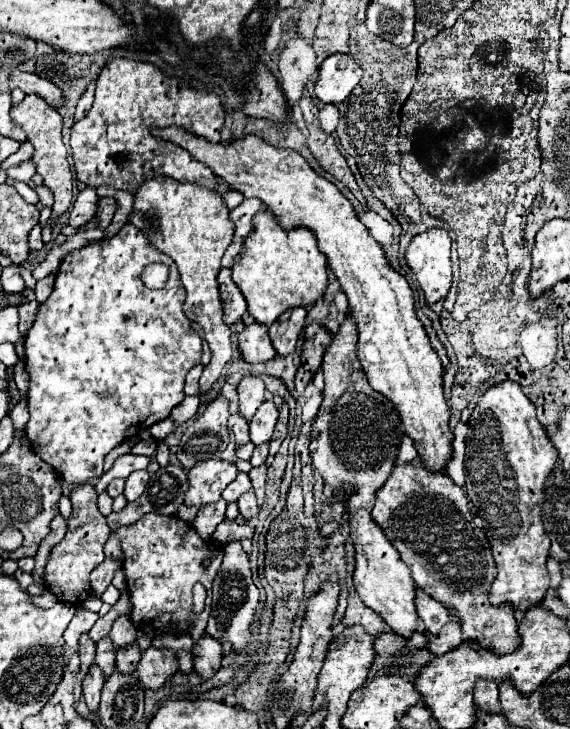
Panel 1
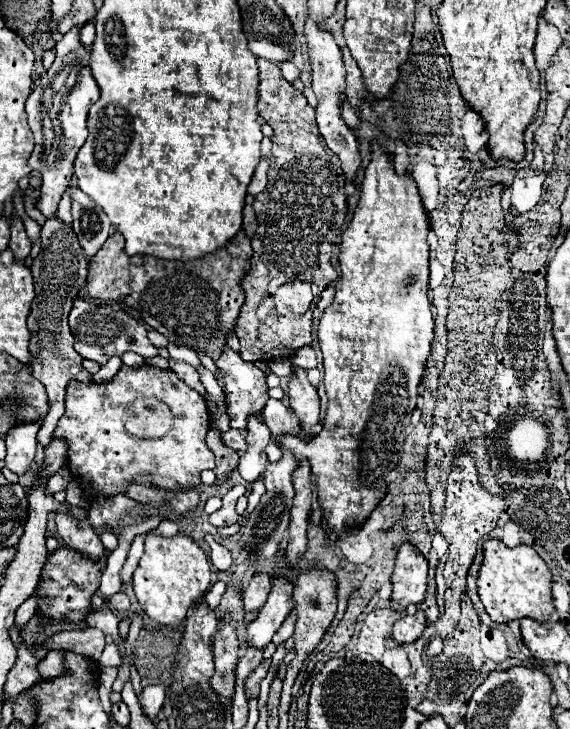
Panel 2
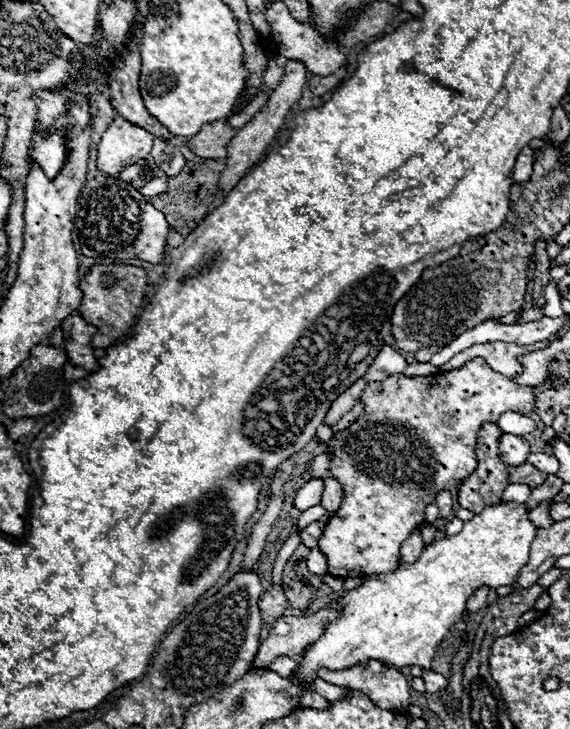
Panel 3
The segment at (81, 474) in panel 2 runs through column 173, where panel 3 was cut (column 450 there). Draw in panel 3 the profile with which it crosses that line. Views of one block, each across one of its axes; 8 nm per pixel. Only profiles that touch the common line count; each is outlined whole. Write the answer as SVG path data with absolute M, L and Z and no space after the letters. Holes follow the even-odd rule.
M474 358L470 362L466 362L462 368L452 370L452 372L438 372L432 376L416 376L416 378L408 378L404 374L392 374L388 378L384 378L382 382L370 382L364 392L360 402L364 404L364 412L360 414L360 418L356 422L352 422L346 430L342 432L334 432L334 436L326 442L328 444L328 452L330 452L330 474L342 484L344 490L344 500L340 504L340 508L332 514L332 520L324 526L324 532L318 540L318 548L320 552L326 556L328 560L328 574L332 576L342 576L342 578L356 578L356 576L366 576L366 574L386 574L392 572L398 564L400 564L400 546L402 542L418 528L426 522L424 518L424 508L428 504L432 504L438 496L438 492L442 490L450 490L452 486L456 486L458 482L462 482L464 478L468 478L474 470L476 470L476 454L474 454L474 446L478 440L478 430L482 424L492 422L498 424L498 418L504 412L518 412L518 414L528 414L534 410L534 388L528 386L520 386L512 380L508 380L504 374L494 372L484 358ZM444 414L452 414L450 424L444 424Z

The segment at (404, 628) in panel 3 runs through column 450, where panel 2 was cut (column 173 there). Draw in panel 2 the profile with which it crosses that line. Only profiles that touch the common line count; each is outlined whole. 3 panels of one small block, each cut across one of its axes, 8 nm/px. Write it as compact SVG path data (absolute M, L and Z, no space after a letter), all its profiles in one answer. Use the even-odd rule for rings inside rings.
M146 534L144 554L134 572L134 592L142 610L166 626L180 626L186 610L198 602L210 588L210 564L204 550L186 534L164 538L160 534Z

